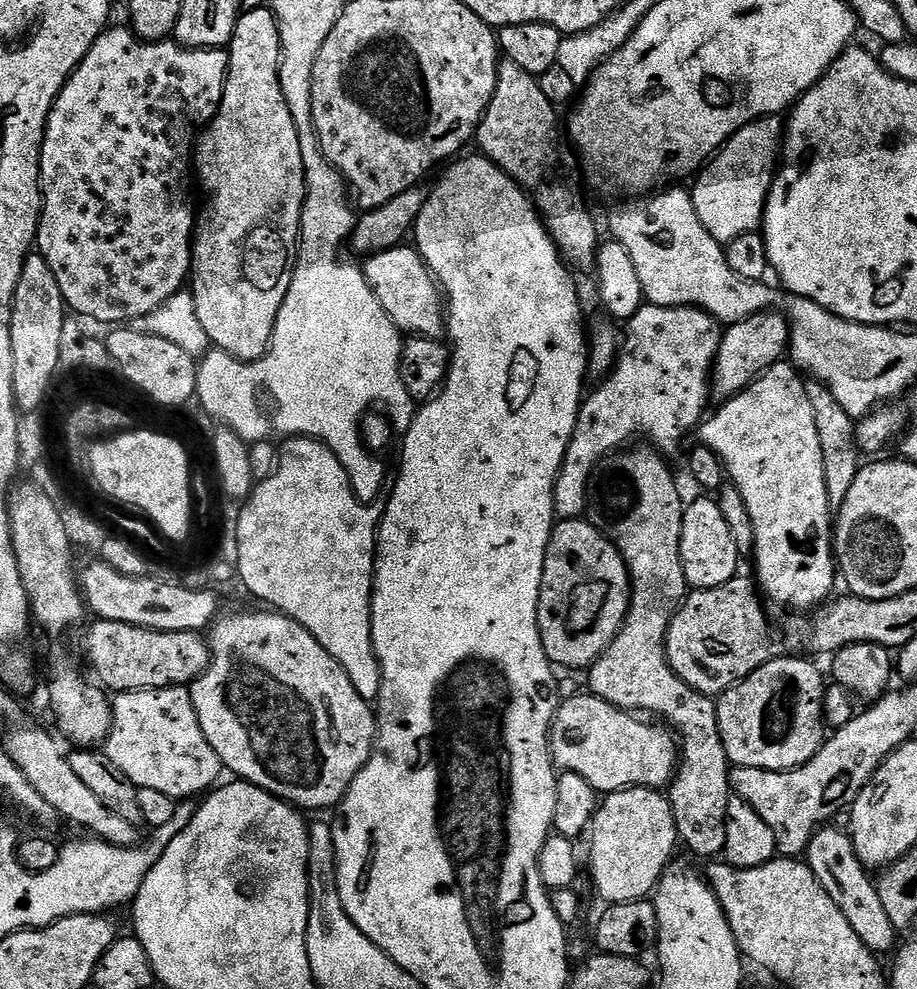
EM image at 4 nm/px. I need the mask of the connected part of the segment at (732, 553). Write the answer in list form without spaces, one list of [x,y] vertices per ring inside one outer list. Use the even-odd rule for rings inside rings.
[[[715,499],[696,500],[687,505],[682,522],[682,538],[680,553],[682,554],[682,570],[686,574],[689,589],[713,588],[730,582],[738,575],[736,568],[742,560],[742,554],[734,546],[734,534],[730,534],[730,526],[726,526],[726,518],[722,518],[722,510]]]

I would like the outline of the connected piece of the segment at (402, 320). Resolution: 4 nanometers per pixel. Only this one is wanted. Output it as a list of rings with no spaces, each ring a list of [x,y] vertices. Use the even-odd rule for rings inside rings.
[[[397,246],[384,252],[374,252],[362,264],[364,277],[378,298],[382,310],[401,333],[441,339],[446,332],[446,300],[428,265],[415,247]]]

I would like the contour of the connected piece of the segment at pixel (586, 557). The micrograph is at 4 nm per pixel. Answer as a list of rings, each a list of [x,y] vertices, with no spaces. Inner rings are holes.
[[[587,519],[560,520],[553,527],[544,559],[544,585],[538,602],[538,630],[548,659],[557,669],[591,669],[592,664],[614,642],[628,609],[632,606],[632,580],[622,554]]]

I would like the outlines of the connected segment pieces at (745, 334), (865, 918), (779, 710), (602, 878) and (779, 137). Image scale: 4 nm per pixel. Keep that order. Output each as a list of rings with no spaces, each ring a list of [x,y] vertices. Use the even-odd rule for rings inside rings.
[[[775,310],[760,312],[737,324],[723,329],[718,354],[712,361],[710,392],[717,401],[723,402],[744,391],[752,381],[757,380],[766,369],[779,364],[788,352],[789,323]]]
[[[824,826],[817,830],[812,836],[812,841],[808,843],[806,863],[814,878],[822,882],[822,890],[830,894],[834,906],[842,910],[846,922],[850,922],[851,928],[854,929],[854,934],[862,938],[869,950],[883,954],[888,951],[891,953],[897,947],[898,930],[894,922],[890,922],[886,909],[882,906],[882,898],[878,898],[876,880],[868,877],[871,876],[869,869],[865,868],[858,858],[852,845],[852,837],[847,831],[840,831],[833,826]]]
[[[781,654],[758,666],[754,674],[721,692],[716,700],[718,730],[729,765],[771,772],[789,772],[814,758],[826,739],[824,718],[824,676],[808,660]]]
[[[623,788],[617,792],[607,793],[599,801],[599,808],[593,814],[590,837],[592,845],[588,848],[586,868],[592,871],[592,884],[598,895],[604,899],[605,905],[625,904],[647,900],[655,893],[661,876],[669,871],[672,855],[678,844],[675,839],[668,840],[668,832],[673,831],[672,805],[668,803],[667,795],[651,788]]]
[[[780,116],[752,120],[734,133],[695,177],[696,185],[691,185],[690,191],[698,222],[719,244],[727,246],[734,238],[755,232],[763,225],[770,186],[782,159],[785,127]]]

